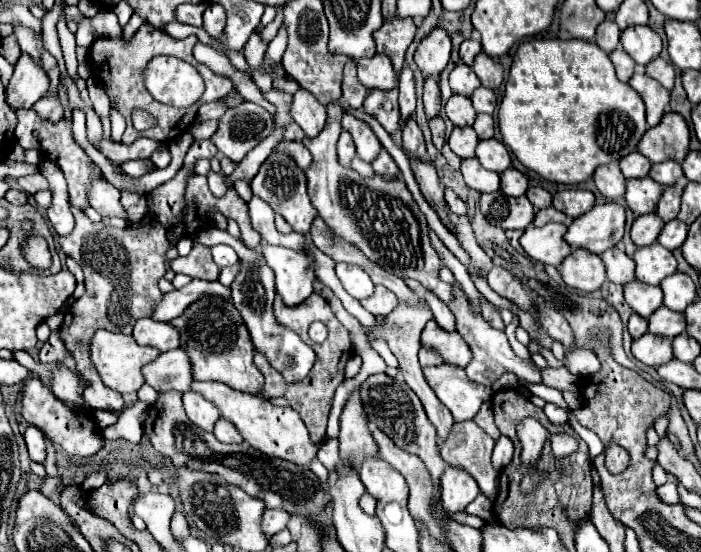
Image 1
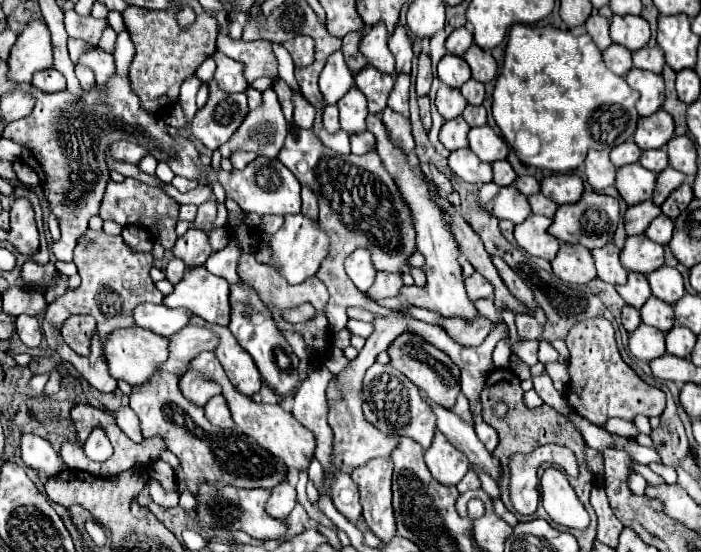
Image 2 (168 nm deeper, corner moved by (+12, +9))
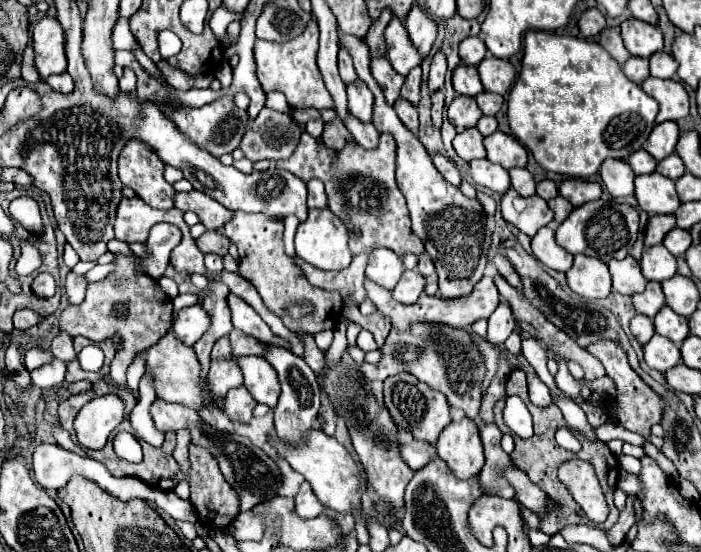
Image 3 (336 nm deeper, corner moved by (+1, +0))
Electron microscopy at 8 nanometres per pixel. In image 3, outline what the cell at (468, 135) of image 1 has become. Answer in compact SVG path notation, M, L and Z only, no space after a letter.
M467 128L467 130L459 132L453 140L453 148L467 162L473 158L485 158L487 156L485 146L483 146L483 136L479 134L477 128Z

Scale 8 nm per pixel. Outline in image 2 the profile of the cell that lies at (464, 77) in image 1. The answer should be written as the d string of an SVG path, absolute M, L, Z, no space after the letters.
M444 55L438 63L438 77L448 87L462 87L470 79L470 67L462 57Z

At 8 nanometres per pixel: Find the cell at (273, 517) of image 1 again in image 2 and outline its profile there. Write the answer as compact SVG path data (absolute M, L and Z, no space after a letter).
M284 481L284 483L280 483L278 487L272 489L270 499L266 503L266 513L284 521L286 515L294 509L294 505L296 505L296 491L294 491L294 487L290 487Z

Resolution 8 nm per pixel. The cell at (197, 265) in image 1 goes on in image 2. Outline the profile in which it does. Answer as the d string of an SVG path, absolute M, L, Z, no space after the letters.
M188 229L182 237L178 237L176 245L172 247L172 255L176 259L182 259L186 267L204 265L210 253L212 249L208 245L208 235L200 229Z

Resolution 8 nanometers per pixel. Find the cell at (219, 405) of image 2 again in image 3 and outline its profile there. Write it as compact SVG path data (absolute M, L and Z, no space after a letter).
M245 386L231 388L231 392L227 392L227 396L225 396L225 414L233 422L247 424L251 420L251 412L253 412L255 404L257 402L253 400L253 396L247 392Z

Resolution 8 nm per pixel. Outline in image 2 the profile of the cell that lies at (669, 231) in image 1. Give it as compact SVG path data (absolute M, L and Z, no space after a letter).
M658 215L646 229L646 237L660 243L660 245L666 245L670 239L672 239L672 231L674 231L674 221L666 215Z

